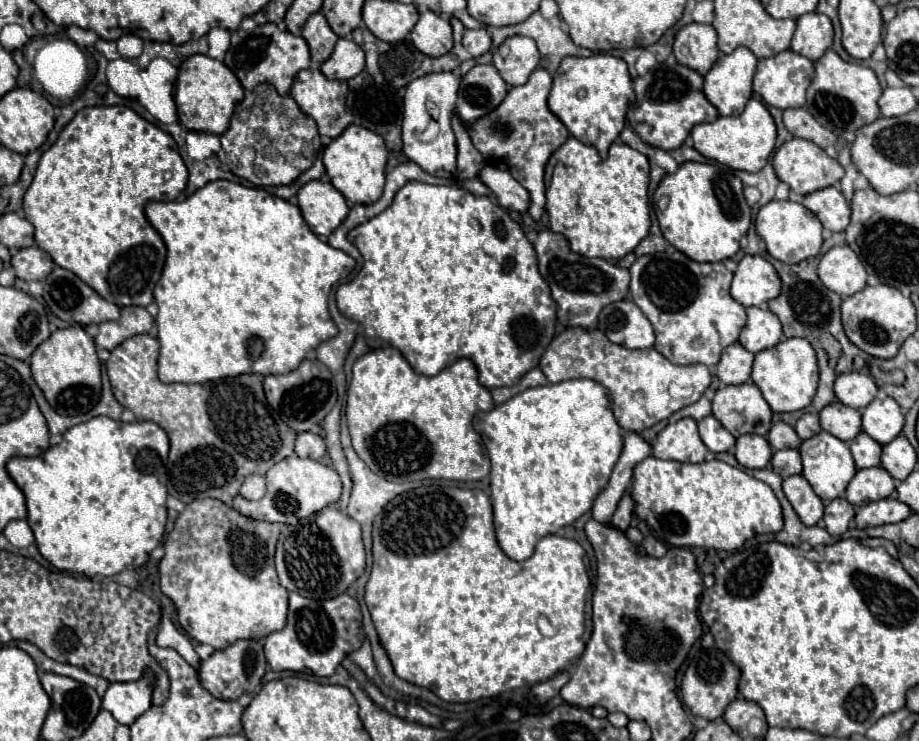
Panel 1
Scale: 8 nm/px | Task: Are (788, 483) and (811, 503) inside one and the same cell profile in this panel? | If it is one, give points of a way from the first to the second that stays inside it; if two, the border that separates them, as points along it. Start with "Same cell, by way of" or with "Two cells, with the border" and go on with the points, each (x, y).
Same cell, by way of (802, 486)

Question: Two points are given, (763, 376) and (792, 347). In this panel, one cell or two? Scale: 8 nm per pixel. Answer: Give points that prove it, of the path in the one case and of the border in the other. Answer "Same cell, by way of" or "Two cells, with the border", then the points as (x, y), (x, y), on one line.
Same cell, by way of (781, 372), (784, 352)

